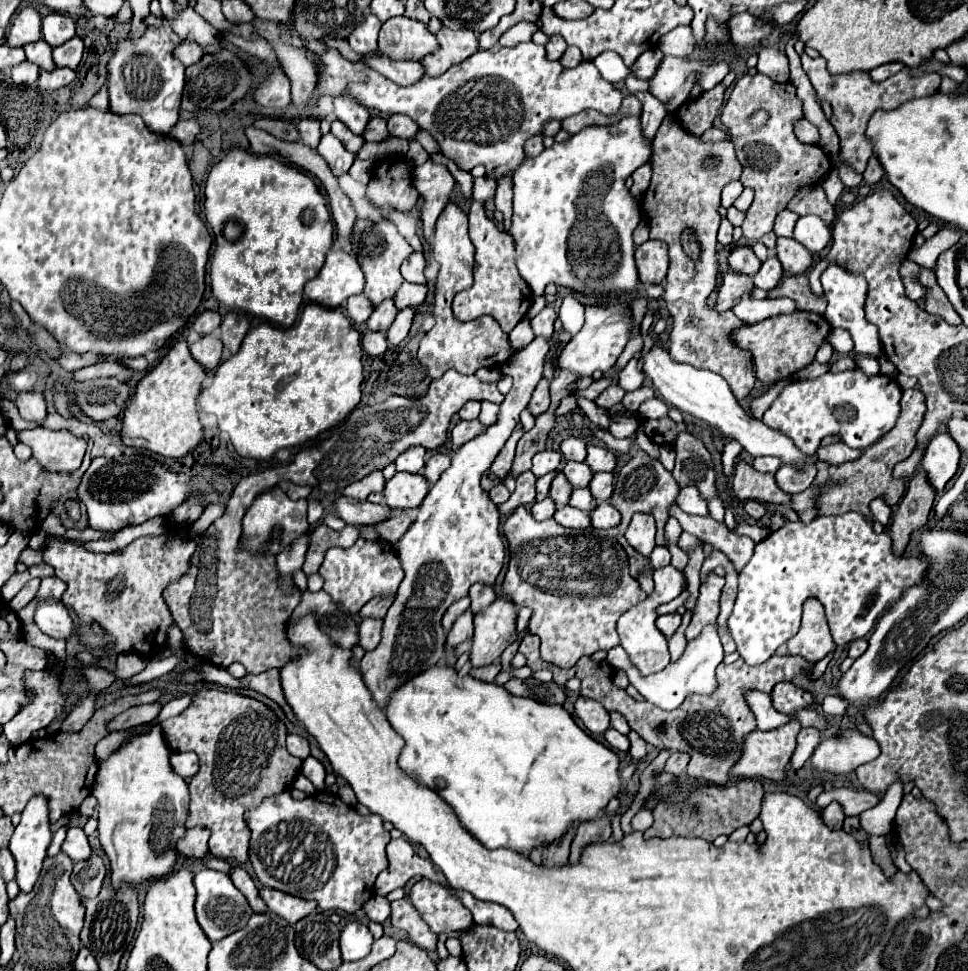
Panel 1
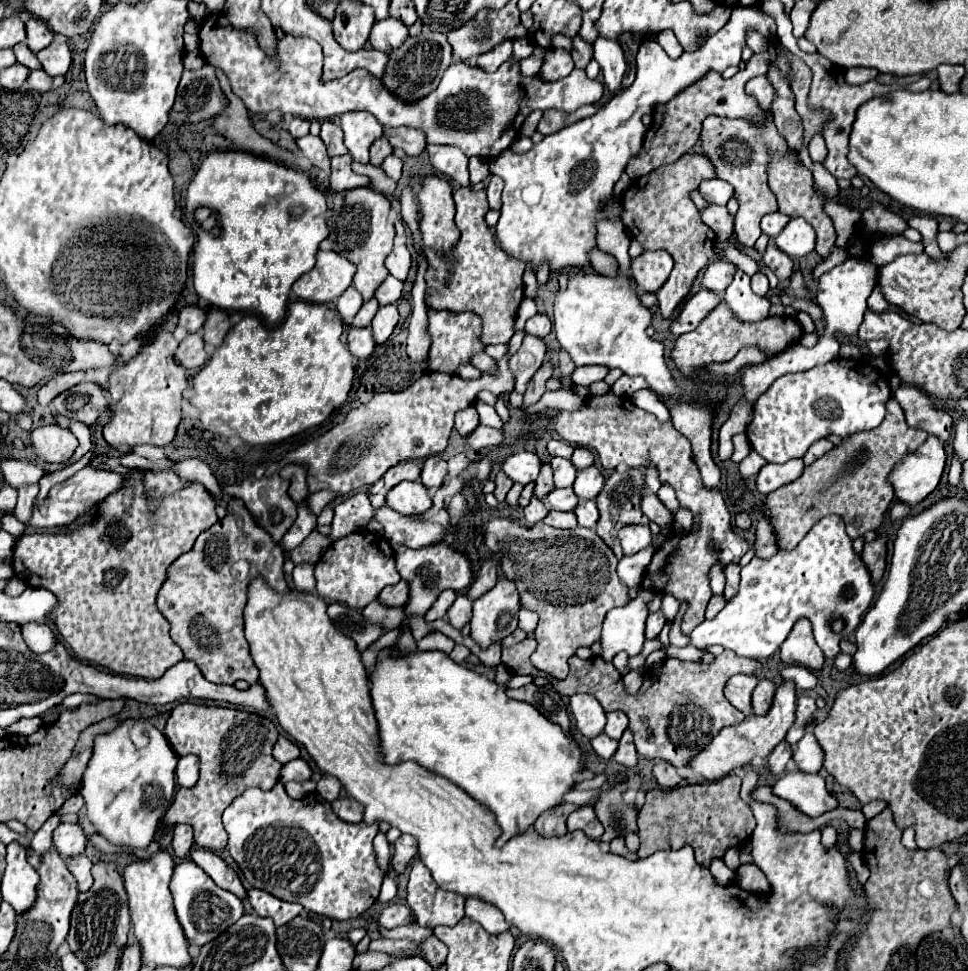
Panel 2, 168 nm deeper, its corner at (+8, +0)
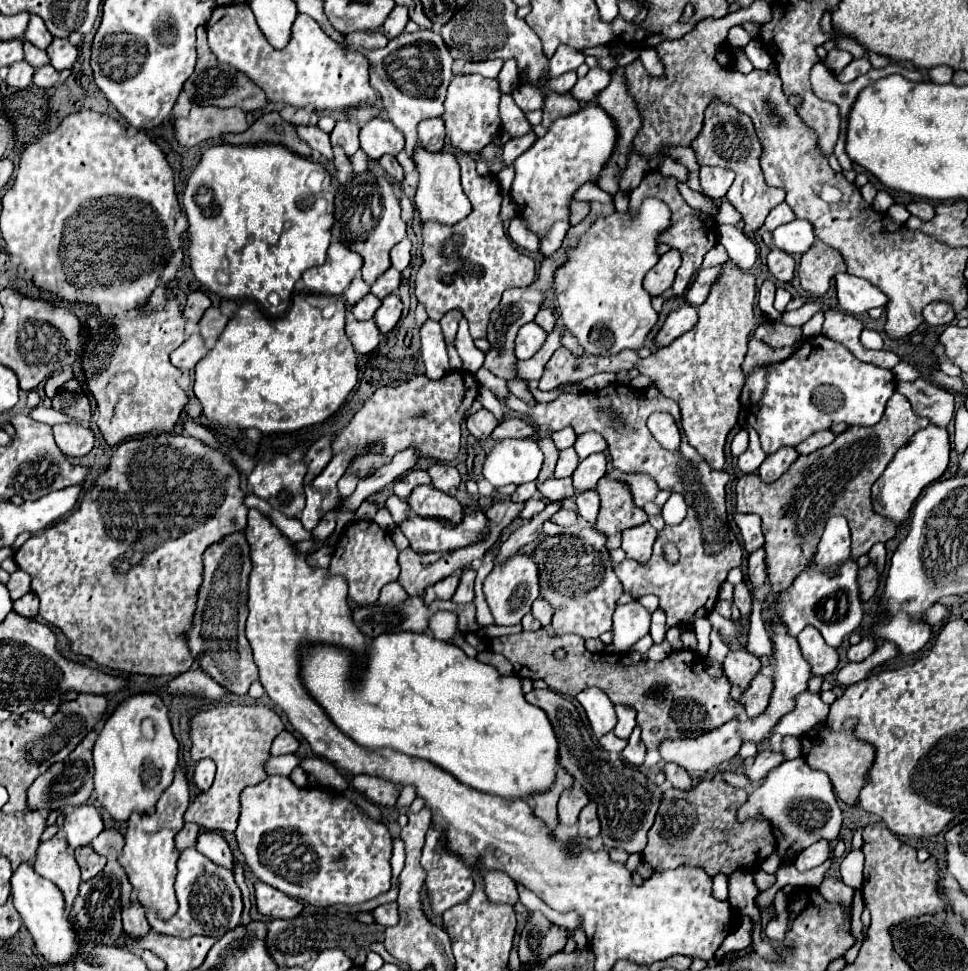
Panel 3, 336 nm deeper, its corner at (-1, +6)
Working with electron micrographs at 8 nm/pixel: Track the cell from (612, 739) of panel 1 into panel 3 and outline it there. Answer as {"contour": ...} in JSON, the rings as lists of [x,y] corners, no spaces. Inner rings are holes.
{"contour":[[[613,733],[603,735],[603,737],[599,739],[599,743],[601,743],[601,747],[603,747],[603,749],[607,749],[607,751],[611,751],[611,753],[621,753],[621,751],[627,747],[627,741],[625,741],[625,739],[615,737]]]}

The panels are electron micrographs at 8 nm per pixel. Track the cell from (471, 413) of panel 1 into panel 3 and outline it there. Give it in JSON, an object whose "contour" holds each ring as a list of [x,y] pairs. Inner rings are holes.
{"contour":[[[481,409],[467,419],[467,429],[475,439],[487,439],[497,425],[499,425],[499,421],[487,409]]]}

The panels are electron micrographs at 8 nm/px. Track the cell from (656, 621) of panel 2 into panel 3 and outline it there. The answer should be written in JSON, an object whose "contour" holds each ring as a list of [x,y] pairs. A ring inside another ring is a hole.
{"contour":[[[657,609],[653,615],[651,615],[651,631],[649,631],[653,643],[661,643],[665,639],[665,617],[663,617],[663,611]]]}

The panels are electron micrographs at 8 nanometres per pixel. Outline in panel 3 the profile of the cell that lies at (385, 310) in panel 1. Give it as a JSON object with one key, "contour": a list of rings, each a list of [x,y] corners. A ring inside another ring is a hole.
{"contour":[[[369,293],[369,295],[365,295],[361,301],[357,301],[357,303],[351,307],[351,311],[353,311],[355,319],[365,321],[365,319],[373,319],[375,309],[379,309],[379,305],[381,305],[381,301],[375,299],[375,297]]]}

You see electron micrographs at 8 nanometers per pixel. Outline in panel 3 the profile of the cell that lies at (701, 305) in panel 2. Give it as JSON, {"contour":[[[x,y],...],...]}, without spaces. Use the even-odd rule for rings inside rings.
{"contour":[[[683,305],[675,311],[669,313],[669,317],[665,319],[663,327],[659,329],[659,333],[655,335],[653,343],[655,347],[667,347],[671,341],[675,341],[679,335],[683,335],[685,331],[689,331],[693,325],[697,323],[697,307],[689,307]]]}

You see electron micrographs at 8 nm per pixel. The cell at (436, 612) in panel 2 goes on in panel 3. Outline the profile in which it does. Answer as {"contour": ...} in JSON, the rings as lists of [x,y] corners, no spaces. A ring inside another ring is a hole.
{"contour":[[[449,575],[449,577],[437,581],[435,585],[429,585],[423,595],[423,601],[431,603],[435,599],[451,599],[457,589],[457,583],[459,583],[459,575]]]}

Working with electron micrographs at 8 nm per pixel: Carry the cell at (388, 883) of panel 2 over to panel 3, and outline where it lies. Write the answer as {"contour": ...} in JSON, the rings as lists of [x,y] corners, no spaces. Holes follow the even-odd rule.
{"contour":[[[393,837],[393,851],[391,851],[391,867],[393,867],[393,879],[399,877],[405,863],[405,843],[401,837]]]}

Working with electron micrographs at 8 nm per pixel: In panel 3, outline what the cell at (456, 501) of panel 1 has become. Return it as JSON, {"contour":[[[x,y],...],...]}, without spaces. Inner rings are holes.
{"contour":[[[533,321],[531,323],[525,323],[519,333],[517,333],[517,339],[515,339],[515,353],[519,359],[529,359],[533,357],[543,341],[547,339],[547,333],[543,333],[543,329],[539,329],[539,325],[535,325]]]}

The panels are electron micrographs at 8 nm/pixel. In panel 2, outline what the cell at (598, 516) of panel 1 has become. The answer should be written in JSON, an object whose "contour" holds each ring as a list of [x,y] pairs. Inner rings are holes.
{"contour":[[[586,501],[582,505],[578,505],[574,509],[576,517],[578,517],[578,525],[580,527],[594,527],[600,519],[600,513],[598,513],[598,507],[596,507],[596,501]]]}

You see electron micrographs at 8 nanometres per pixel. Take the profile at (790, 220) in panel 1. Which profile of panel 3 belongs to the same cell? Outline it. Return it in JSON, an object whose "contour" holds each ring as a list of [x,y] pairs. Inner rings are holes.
{"contour":[[[779,203],[779,205],[773,207],[771,213],[767,215],[767,219],[765,219],[765,227],[767,227],[769,231],[773,231],[773,229],[777,229],[779,225],[789,223],[789,221],[793,221],[793,219],[795,219],[795,215],[791,213],[791,207],[789,207],[787,203]]]}

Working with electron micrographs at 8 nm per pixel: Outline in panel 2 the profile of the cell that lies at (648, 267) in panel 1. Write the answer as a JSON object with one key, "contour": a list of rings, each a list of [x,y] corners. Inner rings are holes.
{"contour":[[[658,249],[658,251],[644,251],[636,259],[632,259],[630,271],[642,291],[656,293],[668,279],[672,265],[674,265],[674,261],[668,255],[668,251]]]}

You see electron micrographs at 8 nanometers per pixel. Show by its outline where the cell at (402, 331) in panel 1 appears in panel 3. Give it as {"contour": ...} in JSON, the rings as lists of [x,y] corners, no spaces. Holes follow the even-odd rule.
{"contour":[[[391,293],[389,297],[385,297],[381,301],[381,307],[375,311],[375,323],[377,323],[379,331],[389,333],[397,325],[401,311],[403,311],[403,305],[401,305],[401,299],[397,295]]]}

